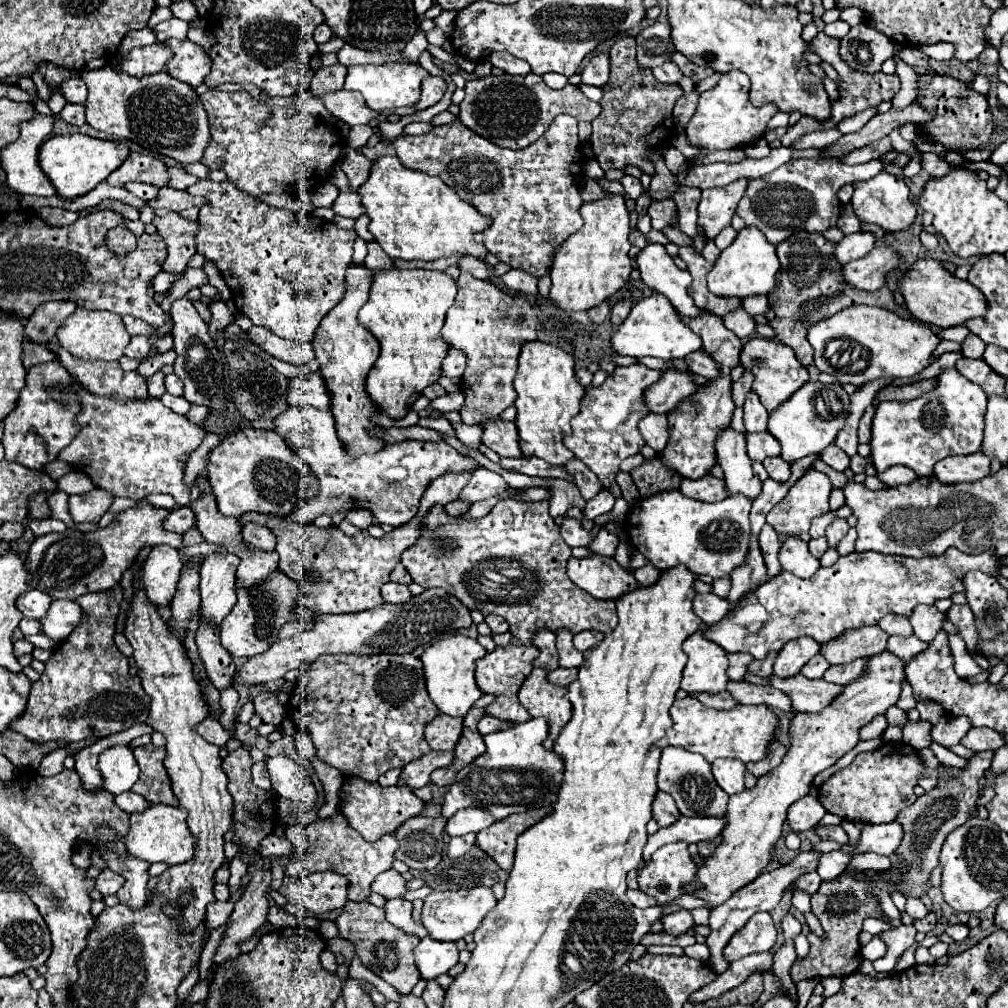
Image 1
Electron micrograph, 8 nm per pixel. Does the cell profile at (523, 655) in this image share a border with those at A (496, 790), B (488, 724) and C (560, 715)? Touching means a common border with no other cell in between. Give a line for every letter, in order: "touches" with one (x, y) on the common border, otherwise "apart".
A: touches (523, 722)
B: touches (499, 718)
C: touches (519, 690)

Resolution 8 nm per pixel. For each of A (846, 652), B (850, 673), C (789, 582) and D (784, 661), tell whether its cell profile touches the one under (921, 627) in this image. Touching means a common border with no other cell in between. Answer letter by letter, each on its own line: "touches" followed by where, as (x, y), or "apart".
A: apart
B: apart
C: touches (921, 604)
D: apart

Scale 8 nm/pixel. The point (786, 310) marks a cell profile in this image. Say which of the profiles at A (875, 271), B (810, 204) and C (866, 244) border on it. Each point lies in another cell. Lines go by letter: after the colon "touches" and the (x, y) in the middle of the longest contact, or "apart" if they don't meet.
A: touches (860, 290)
B: touches (799, 231)
C: touches (834, 255)

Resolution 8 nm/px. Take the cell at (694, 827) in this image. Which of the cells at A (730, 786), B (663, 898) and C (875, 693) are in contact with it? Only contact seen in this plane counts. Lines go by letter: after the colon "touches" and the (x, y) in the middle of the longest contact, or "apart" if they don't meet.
A: apart
B: touches (664, 845)
C: touches (725, 824)

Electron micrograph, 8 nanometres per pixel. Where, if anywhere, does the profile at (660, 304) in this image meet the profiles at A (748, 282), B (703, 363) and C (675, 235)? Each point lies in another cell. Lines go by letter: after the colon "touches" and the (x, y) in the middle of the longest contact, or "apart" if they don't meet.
A: apart
B: touches (692, 353)
C: apart

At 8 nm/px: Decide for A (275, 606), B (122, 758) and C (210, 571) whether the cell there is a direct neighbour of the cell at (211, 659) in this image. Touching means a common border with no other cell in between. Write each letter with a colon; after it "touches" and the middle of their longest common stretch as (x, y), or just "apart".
A: touches (222, 645)
B: apart
C: touches (209, 622)

